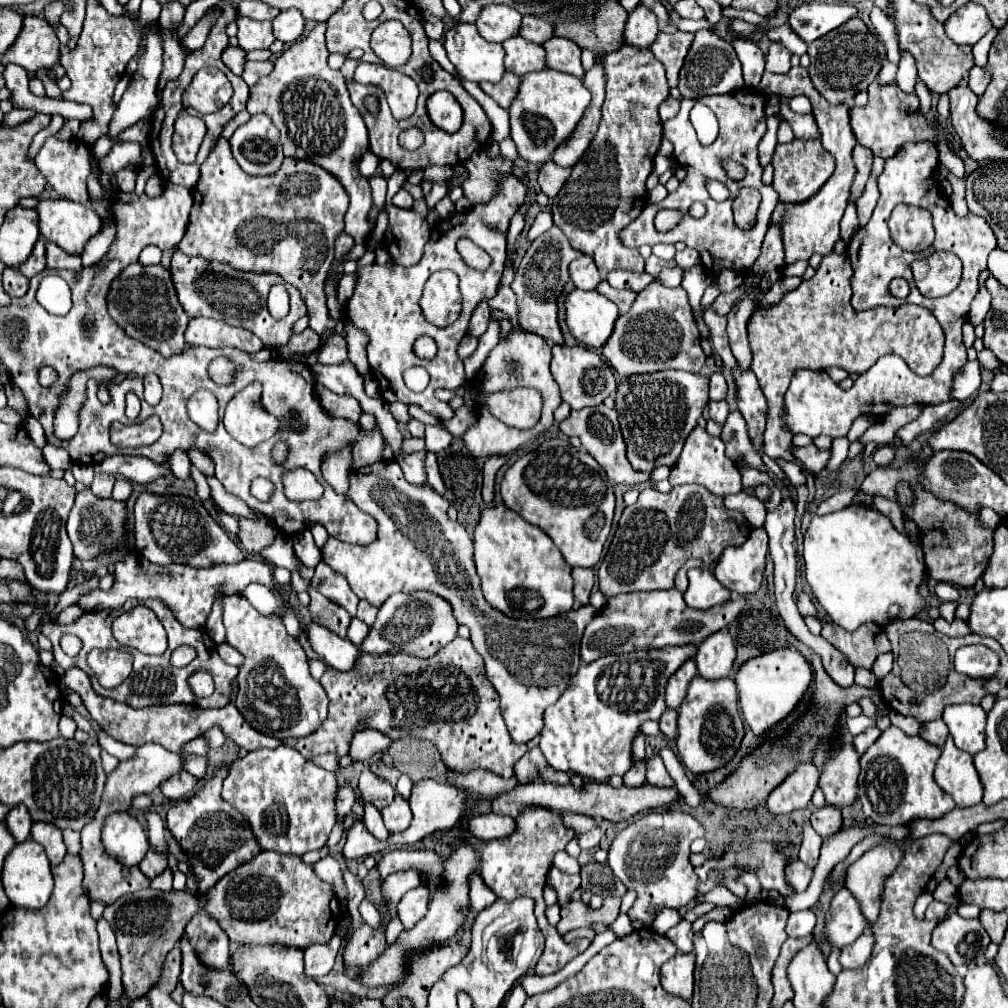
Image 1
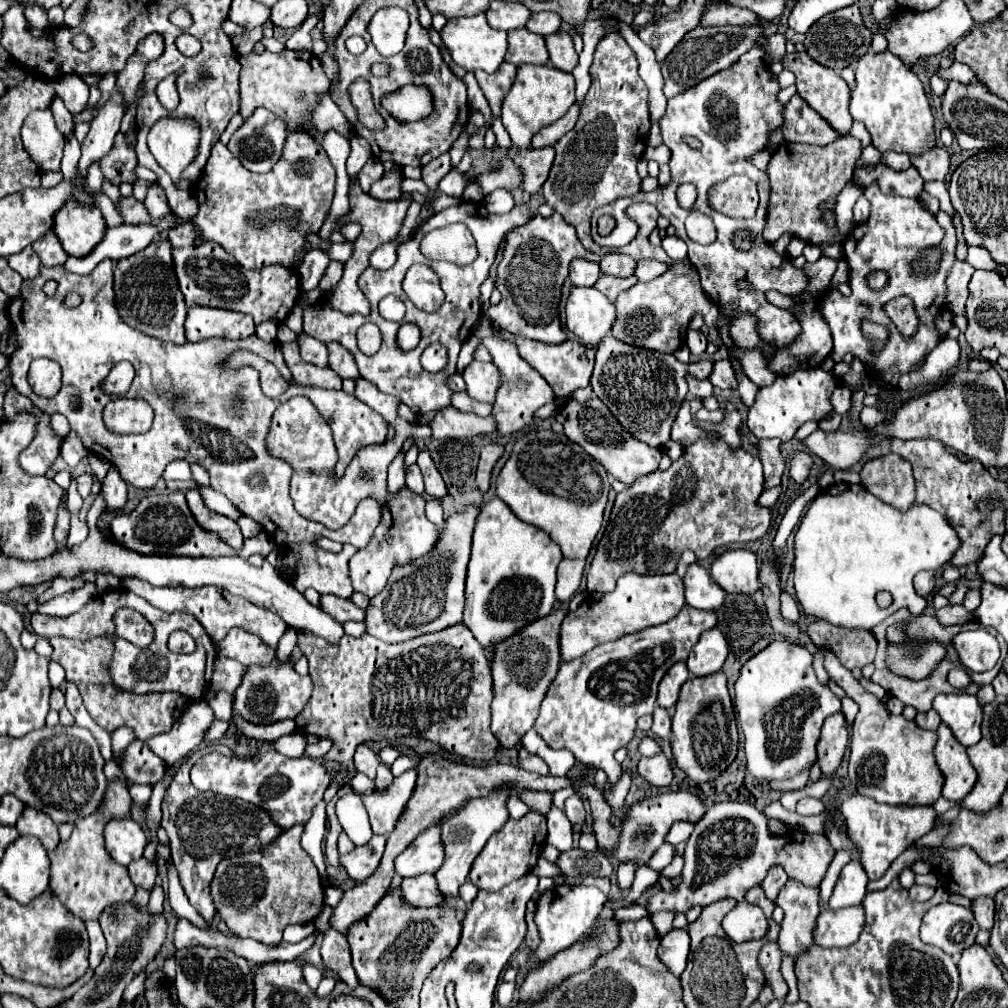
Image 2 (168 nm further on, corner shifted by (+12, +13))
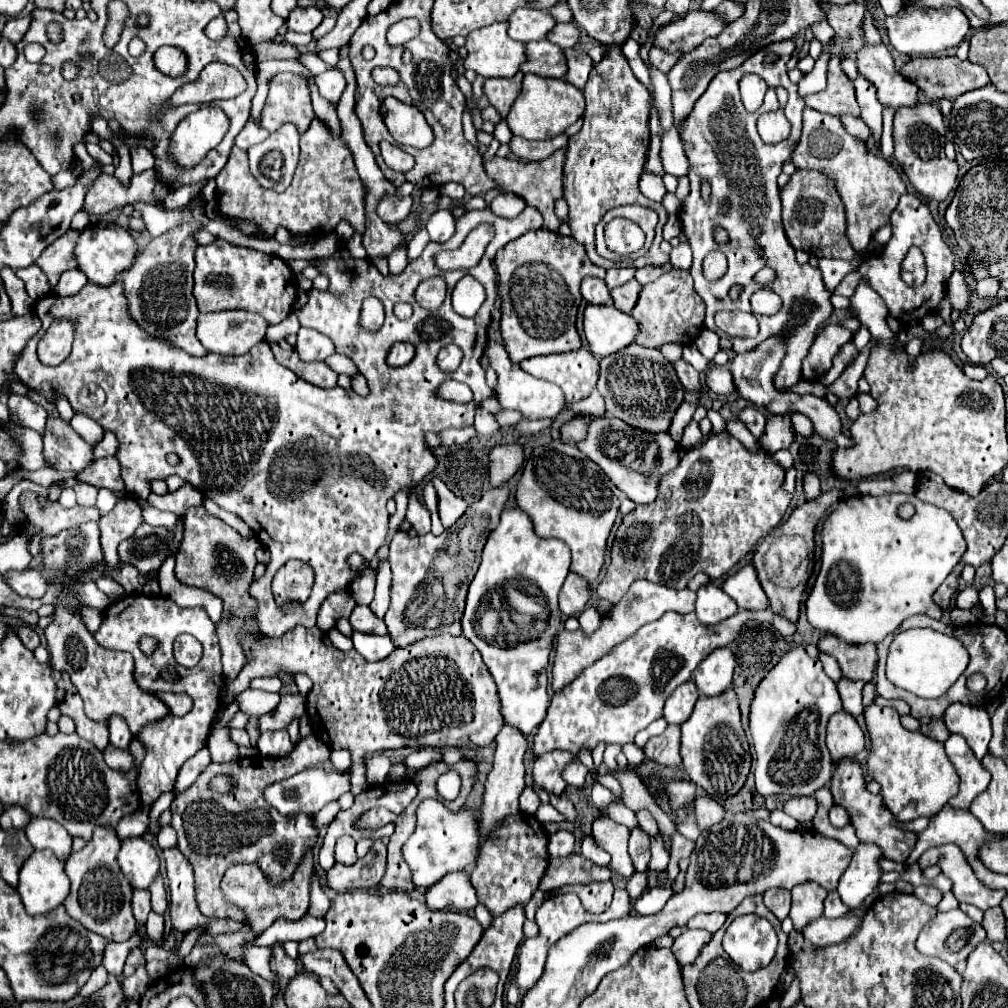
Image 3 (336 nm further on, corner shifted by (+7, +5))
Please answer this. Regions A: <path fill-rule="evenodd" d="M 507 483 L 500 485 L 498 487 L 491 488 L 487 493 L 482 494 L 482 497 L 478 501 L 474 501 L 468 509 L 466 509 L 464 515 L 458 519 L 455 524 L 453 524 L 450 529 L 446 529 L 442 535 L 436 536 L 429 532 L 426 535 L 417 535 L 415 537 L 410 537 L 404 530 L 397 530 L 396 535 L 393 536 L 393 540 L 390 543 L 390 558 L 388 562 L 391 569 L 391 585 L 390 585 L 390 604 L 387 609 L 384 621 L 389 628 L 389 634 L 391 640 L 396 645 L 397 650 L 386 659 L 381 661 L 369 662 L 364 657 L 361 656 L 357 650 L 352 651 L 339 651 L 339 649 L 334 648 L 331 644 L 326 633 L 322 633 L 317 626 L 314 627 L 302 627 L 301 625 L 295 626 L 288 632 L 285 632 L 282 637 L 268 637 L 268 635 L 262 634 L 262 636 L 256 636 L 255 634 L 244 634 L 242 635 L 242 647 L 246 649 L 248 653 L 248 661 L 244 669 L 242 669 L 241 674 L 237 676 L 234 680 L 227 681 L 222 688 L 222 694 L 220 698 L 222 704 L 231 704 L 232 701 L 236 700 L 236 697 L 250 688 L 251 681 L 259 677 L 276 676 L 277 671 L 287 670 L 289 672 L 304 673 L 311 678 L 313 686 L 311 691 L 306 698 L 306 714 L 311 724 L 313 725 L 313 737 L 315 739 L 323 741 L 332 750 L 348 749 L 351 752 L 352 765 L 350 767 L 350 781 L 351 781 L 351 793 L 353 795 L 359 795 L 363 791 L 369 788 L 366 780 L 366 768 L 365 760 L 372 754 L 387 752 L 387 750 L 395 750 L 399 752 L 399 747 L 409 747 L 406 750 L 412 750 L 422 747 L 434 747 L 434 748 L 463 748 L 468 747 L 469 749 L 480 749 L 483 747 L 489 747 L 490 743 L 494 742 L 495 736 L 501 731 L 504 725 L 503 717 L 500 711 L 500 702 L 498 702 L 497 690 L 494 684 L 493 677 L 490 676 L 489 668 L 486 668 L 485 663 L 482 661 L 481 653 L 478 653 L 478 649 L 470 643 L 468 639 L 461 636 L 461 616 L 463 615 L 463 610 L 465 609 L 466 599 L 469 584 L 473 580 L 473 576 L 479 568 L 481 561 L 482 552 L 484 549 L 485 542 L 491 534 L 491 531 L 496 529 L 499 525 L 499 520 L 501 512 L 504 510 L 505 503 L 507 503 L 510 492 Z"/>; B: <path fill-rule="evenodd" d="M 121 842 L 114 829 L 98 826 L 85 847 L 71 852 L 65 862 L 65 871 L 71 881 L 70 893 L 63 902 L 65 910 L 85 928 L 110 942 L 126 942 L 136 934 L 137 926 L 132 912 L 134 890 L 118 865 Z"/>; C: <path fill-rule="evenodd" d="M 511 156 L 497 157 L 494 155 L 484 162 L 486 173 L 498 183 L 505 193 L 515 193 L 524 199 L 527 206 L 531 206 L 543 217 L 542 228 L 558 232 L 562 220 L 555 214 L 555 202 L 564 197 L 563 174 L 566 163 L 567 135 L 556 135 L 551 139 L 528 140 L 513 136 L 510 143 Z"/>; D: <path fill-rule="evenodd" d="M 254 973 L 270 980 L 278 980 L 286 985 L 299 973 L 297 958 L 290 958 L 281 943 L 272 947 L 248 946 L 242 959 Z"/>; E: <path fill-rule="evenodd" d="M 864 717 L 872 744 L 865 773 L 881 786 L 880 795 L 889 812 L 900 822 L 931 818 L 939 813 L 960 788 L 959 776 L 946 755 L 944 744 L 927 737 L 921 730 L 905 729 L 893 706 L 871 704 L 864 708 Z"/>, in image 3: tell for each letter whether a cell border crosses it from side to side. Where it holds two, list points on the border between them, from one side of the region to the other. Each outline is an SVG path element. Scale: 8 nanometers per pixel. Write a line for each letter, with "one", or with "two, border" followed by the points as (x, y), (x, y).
A: two, border (460, 635), (444, 633), (427, 636), (397, 648)
B: one
C: two, border (565, 148), (558, 148), (549, 156), (536, 161), (523, 161), (517, 157), (510, 156)
D: two, border (272, 947), (269, 966), (278, 979)
E: one

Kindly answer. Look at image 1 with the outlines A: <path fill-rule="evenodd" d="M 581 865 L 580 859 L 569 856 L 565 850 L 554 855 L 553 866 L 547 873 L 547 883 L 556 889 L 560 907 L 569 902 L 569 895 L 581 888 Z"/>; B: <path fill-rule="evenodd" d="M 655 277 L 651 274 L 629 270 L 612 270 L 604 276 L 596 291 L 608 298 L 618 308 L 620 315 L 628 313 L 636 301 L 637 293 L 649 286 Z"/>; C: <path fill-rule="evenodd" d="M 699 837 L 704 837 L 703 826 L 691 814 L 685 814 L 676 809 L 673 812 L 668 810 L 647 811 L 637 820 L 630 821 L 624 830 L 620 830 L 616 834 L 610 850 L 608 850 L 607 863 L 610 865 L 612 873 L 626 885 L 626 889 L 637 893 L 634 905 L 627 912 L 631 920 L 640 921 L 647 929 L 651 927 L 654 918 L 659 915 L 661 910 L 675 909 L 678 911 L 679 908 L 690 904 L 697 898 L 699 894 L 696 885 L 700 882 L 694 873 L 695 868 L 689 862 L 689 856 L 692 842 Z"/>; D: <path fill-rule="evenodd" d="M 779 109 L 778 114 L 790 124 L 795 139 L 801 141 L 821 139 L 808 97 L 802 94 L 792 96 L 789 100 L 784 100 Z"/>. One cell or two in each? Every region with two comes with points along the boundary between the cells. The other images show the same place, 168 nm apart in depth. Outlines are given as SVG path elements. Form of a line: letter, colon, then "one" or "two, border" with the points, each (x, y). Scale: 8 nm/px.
A: two, border (553, 866), (555, 865), (568, 873), (578, 874)
B: two, border (604, 277), (613, 287), (628, 288), (637, 292)
C: one
D: two, border (788, 100), (787, 105), (794, 111), (812, 113)

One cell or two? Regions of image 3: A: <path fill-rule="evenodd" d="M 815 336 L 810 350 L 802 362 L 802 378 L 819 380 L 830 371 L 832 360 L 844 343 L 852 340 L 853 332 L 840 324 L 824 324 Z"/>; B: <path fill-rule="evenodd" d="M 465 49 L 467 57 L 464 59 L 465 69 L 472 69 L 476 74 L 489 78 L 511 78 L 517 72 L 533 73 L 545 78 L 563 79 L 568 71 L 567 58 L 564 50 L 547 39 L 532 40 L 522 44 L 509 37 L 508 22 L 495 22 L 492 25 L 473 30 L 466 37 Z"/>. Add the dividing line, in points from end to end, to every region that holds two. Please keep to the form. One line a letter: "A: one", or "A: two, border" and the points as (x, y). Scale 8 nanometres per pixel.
A: one
B: two, border (526, 44), (525, 54), (527, 59), (519, 67), (520, 71)

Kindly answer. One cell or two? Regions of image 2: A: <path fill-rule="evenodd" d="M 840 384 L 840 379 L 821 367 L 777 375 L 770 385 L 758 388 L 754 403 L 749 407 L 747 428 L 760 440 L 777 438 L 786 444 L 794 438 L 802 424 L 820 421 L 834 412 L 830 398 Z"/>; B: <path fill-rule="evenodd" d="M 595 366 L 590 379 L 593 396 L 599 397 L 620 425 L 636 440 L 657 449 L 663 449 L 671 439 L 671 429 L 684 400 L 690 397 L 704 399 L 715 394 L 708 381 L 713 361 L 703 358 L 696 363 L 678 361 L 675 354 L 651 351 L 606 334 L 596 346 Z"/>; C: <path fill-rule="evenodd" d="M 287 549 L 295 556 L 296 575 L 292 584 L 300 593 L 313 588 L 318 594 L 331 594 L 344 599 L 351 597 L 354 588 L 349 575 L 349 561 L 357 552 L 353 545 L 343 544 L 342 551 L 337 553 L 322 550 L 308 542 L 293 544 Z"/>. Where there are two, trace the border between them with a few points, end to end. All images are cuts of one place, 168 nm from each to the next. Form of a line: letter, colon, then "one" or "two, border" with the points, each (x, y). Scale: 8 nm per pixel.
A: one
B: two, border (706, 378), (696, 379), (690, 376), (686, 380), (689, 394)
C: one

